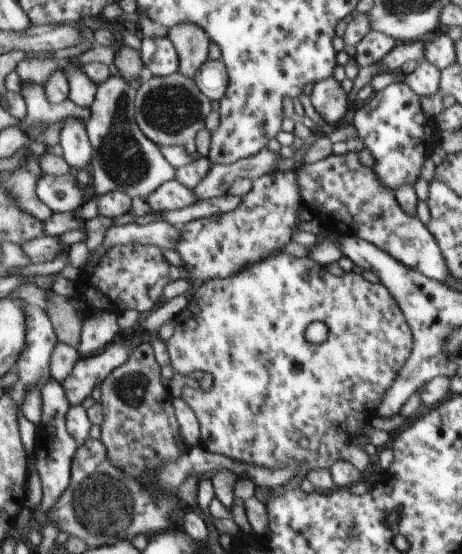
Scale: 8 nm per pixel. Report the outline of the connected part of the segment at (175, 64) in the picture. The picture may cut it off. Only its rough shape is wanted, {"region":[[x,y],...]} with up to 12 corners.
{"region":[[168,35],[143,38],[150,74],[173,75],[181,57]]}

